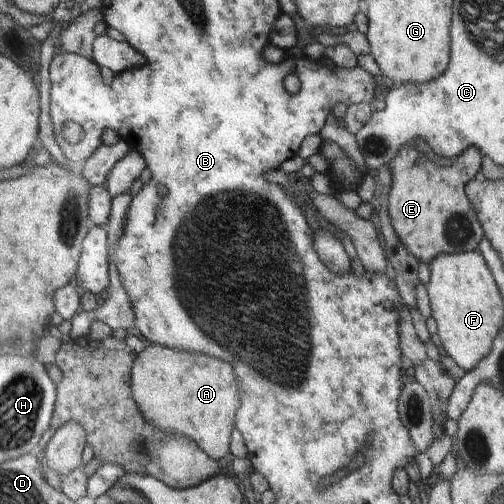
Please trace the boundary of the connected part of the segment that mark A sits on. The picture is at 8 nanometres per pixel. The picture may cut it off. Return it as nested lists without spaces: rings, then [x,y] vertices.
[[[148,342],[132,367],[132,394],[145,419],[165,432],[189,436],[212,460],[227,454],[229,432],[240,408],[240,389],[231,366],[197,352],[171,350]]]

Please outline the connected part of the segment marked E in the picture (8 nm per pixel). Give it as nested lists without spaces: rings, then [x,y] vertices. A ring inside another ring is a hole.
[[[403,144],[401,150],[391,158],[387,166],[391,174],[391,186],[387,195],[387,213],[393,230],[397,232],[397,238],[401,244],[405,244],[405,250],[417,261],[428,264],[437,254],[458,254],[476,251],[478,243],[483,237],[479,220],[464,194],[465,184],[472,180],[480,171],[482,153],[479,148],[469,146],[465,148],[451,166],[437,166],[428,158],[418,160],[418,152],[414,144]]]

